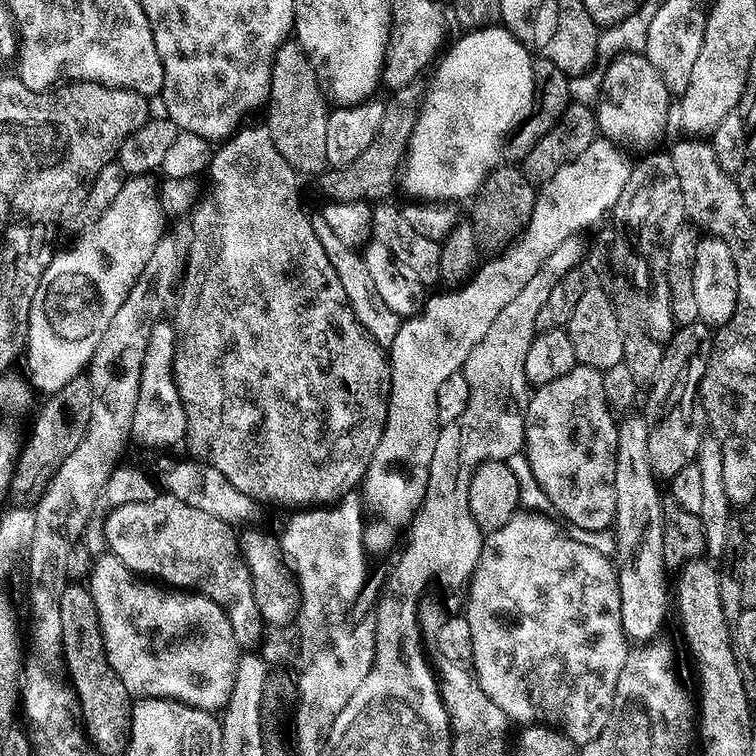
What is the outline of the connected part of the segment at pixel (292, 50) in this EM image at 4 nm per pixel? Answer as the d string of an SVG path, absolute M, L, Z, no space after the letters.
M295 39L285 40L284 45L274 54L270 94L266 105L266 127L278 154L282 154L282 158L286 158L286 162L290 162L290 166L298 174L304 175L305 172L312 176L315 172L323 173L328 168L326 122L329 111L330 104L312 60Z

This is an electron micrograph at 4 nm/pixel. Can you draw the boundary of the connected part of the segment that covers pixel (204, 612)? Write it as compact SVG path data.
M107 550L101 552L100 557L97 555L91 561L91 569L86 577L86 587L90 595L92 595L92 602L98 616L98 622L100 623L100 630L104 639L104 649L108 655L108 661L114 670L114 674L118 674L118 678L122 678L122 686L126 686L126 690L133 698L139 698L140 700L175 700L177 704L189 704L195 708L206 708L209 710L223 709L227 705L230 694L234 690L234 678L236 677L238 662L242 655L242 649L236 643L228 613L224 611L224 607L218 602L211 600L209 596L200 595L199 592L191 590L169 590L159 583L149 582L147 579L141 578L137 573L130 571L111 552Z

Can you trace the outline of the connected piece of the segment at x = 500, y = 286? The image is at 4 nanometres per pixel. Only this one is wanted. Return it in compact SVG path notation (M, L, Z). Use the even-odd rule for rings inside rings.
M597 138L594 142L590 142L590 146L586 146L586 150L582 150L582 154L578 154L578 158L574 158L569 164L562 166L558 170L558 174L554 174L554 178L550 178L545 184L539 185L536 193L536 201L534 202L534 210L530 214L530 222L525 226L523 232L517 236L516 242L511 248L504 249L504 251L499 253L495 258L485 259L480 267L476 269L476 273L474 273L471 280L469 280L467 284L464 284L463 287L444 290L444 293L442 293L441 296L432 297L431 295L425 301L424 309L420 312L419 316L409 316L403 323L401 323L398 334L394 334L394 342L390 345L390 359L392 361L392 392L388 396L388 421L384 427L382 442L378 442L378 450L374 450L374 458L368 467L372 472L372 480L384 480L384 484L372 484L372 488L380 488L380 492L384 492L384 496L392 496L392 508L399 508L400 513L409 512L408 508L416 510L421 502L421 496L425 489L425 477L428 474L428 463L431 460L431 455L434 454L438 429L441 427L441 422L438 418L436 395L442 386L442 382L446 382L446 378L450 378L450 374L454 374L463 369L464 363L467 360L467 355L470 354L472 348L478 344L483 335L486 334L486 330L490 329L490 324L494 322L496 315L501 312L502 308L505 307L528 282L530 282L534 277L534 274L538 272L540 264L546 262L546 253L554 251L559 244L573 234L587 229L588 227L585 223L585 217L596 217L596 212L600 212L600 208L606 209L607 213L613 211L615 204L624 192L624 187L627 186L628 180L632 179L634 175L633 165L628 165L626 159L628 158L621 152L621 149L610 143L609 140ZM408 474L413 474L413 481L409 480Z

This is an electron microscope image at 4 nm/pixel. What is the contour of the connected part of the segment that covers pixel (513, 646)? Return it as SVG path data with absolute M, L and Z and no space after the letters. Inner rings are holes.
M521 511L519 514L512 516L510 522L506 522L506 526L502 526L496 532L487 533L486 539L483 541L481 546L480 557L476 560L474 567L474 574L476 577L470 580L470 585L475 589L475 592L471 592L466 597L466 613L469 624L469 634L473 644L473 666L476 667L477 680L482 682L482 690L486 692L490 700L495 705L500 706L505 714L508 716L509 721L515 722L516 720L520 723L520 726L555 726L559 731L563 732L564 735L568 736L571 740L577 742L587 742L593 740L602 730L610 723L613 719L614 713L612 707L614 706L614 694L616 693L616 687L618 686L618 674L622 672L622 666L628 656L630 649L630 640L626 637L623 630L623 614L622 614L622 602L620 601L620 588L619 578L617 576L617 565L607 560L598 549L592 544L587 544L584 540L575 540L572 536L567 536L558 525L555 524L557 521L553 519L551 515L539 516L536 512L524 512Z

